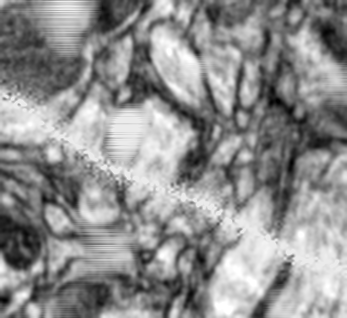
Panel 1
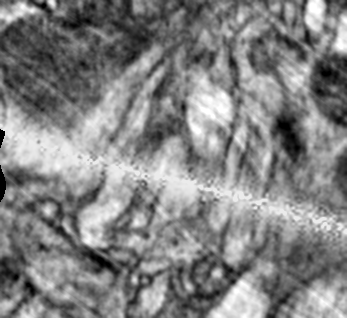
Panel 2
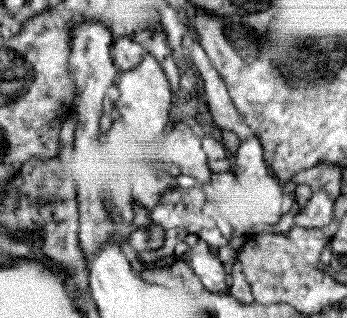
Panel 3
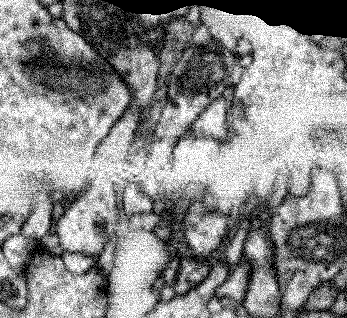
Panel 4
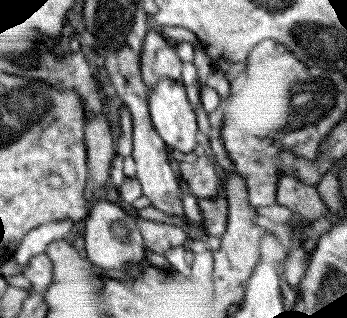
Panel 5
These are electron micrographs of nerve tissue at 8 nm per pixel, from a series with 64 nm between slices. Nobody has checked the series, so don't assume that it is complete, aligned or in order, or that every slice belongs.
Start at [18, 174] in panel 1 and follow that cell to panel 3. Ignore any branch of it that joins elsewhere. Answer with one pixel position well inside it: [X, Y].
[302, 194]

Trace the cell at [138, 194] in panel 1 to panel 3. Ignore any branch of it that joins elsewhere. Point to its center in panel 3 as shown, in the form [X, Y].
[223, 182]

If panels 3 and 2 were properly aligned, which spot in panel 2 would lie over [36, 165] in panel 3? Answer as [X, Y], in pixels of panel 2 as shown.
[301, 189]

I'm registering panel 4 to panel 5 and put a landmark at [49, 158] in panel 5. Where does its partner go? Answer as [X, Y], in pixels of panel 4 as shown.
[60, 128]

